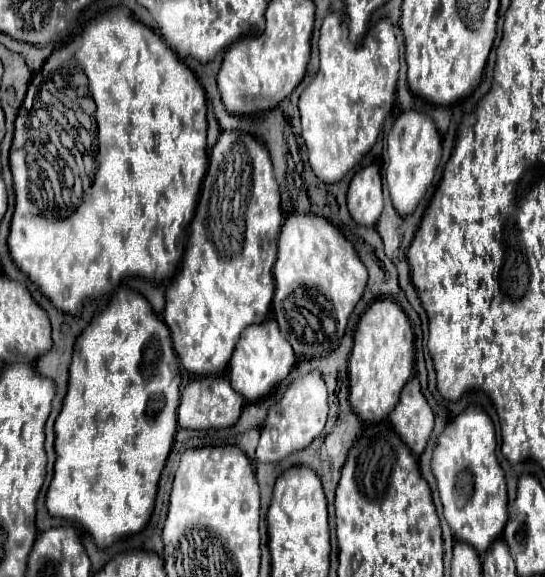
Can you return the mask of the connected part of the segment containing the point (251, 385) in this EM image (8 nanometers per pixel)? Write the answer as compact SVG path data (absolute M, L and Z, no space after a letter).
M267 318L265 322L247 326L243 330L229 362L229 380L231 386L245 396L247 402L253 402L269 394L277 384L281 384L287 378L293 364L295 364L293 348L289 346L289 342L285 342L285 336L281 334L275 318Z

